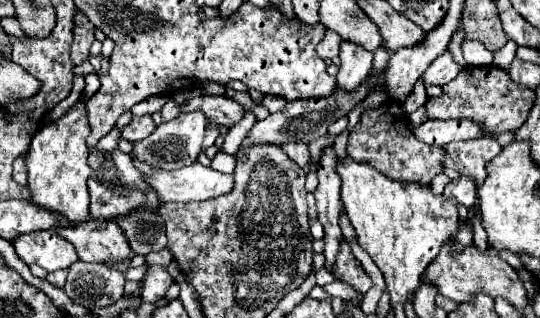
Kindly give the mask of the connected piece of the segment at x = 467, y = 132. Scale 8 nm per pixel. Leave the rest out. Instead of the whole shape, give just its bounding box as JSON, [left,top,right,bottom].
[412,119,482,145]

